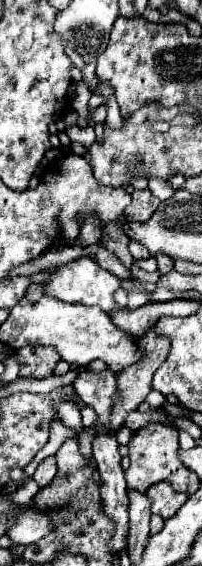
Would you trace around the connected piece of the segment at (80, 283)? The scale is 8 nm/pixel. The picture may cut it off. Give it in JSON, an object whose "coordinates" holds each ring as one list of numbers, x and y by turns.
{"coordinates":[[83,256,83,258,77,258,61,268,57,268,49,278,47,282,43,284,43,292,47,296,53,296,57,300,63,300,63,302,73,302,73,304,85,304,85,306,99,306,105,314,111,314,111,310,115,308,115,300,113,300,113,294,121,288,121,280,117,276,113,276,111,272,103,270,95,260]]}

